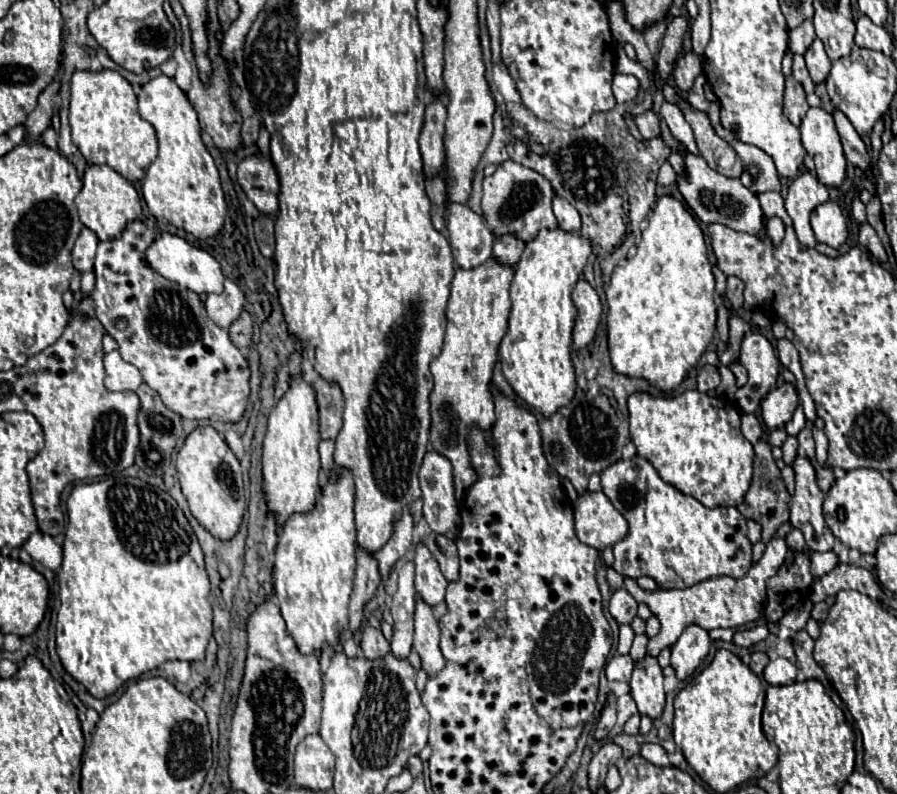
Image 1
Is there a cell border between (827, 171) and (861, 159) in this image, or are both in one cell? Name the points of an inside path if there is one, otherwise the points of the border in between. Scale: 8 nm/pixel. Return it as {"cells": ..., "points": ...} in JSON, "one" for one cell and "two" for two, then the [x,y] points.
{"cells":"two","points":[[832,114],[843,146],[843,151],[848,162]]}

